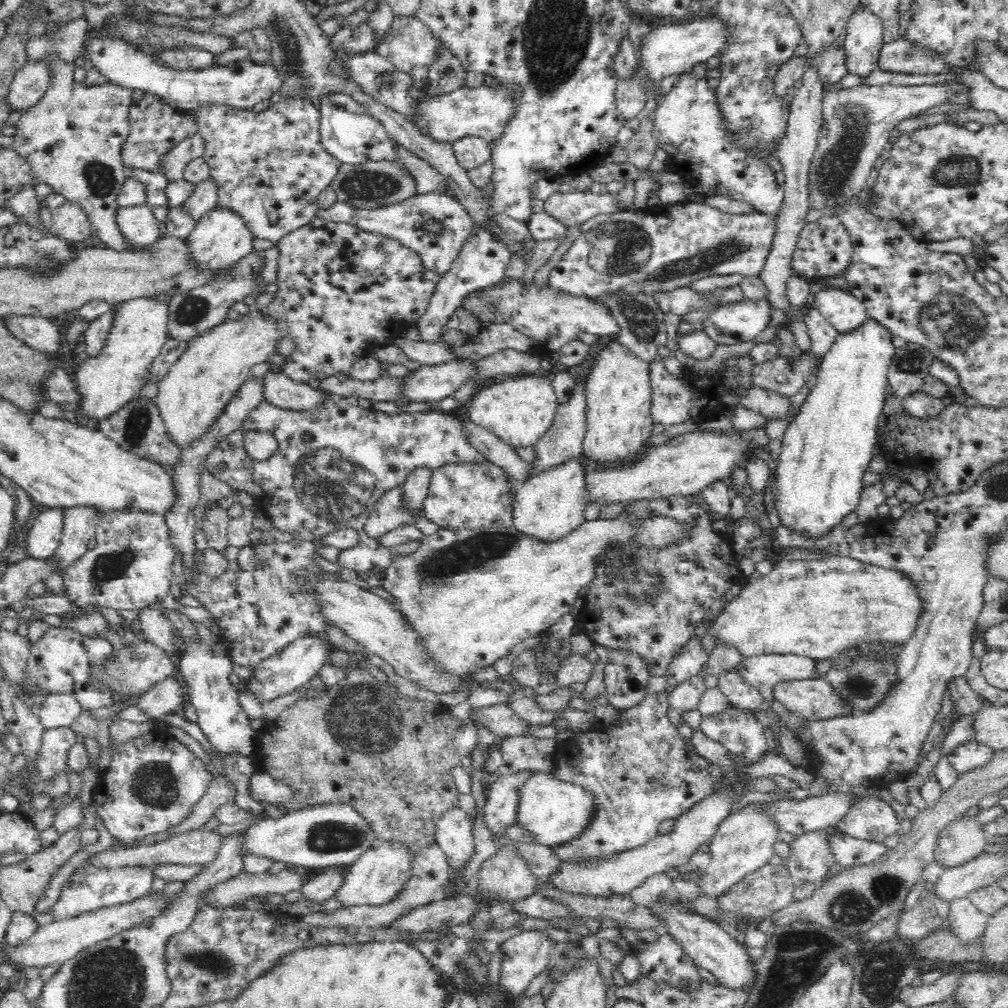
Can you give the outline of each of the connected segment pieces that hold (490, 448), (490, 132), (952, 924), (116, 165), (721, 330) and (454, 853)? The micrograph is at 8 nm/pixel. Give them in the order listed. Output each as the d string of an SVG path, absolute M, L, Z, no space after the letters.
M464 421L462 432L469 443L478 448L490 463L506 470L506 474L510 474L518 482L524 484L528 480L529 465L515 453L515 447L506 444L500 437L474 421Z
M499 84L482 85L476 88L464 86L442 96L427 95L425 102L420 106L421 116L416 126L422 133L428 133L441 142L453 144L464 136L480 136L488 144L494 143L505 136L504 132L516 114L522 94L524 94L524 87L520 85L506 87L504 84Z
M967 898L949 904L946 924L963 944L974 944L983 938L989 916L980 912Z
M56 52L48 54L44 60L50 71L48 88L34 106L20 111L20 119L15 123L16 132L12 136L10 148L30 165L30 176L36 184L48 184L54 193L62 195L66 201L77 204L84 211L90 221L92 234L100 245L116 252L150 250L152 244L140 246L130 243L117 221L117 196L128 175L122 152L131 134L130 106L137 92L110 82L90 86L86 86L84 82L78 83L74 80L73 62L62 60Z
M743 297L738 302L733 302L723 307L718 307L710 314L710 318L706 320L704 332L716 341L718 345L740 344L740 342L750 342L754 340L762 330L768 328L772 316L771 302L764 298L752 300Z
M462 808L443 812L436 823L434 842L446 853L449 873L454 867L463 867L474 853L472 824Z

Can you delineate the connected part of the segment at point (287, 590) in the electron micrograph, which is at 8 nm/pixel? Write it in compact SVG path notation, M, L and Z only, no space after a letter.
M342 528L326 536L318 545L298 540L252 545L256 553L254 570L242 569L237 561L240 548L228 546L223 555L228 568L217 578L206 574L203 567L204 554L197 550L198 574L194 578L186 578L186 589L214 616L231 660L252 670L261 660L277 655L302 636L328 641L326 621L319 612L313 591L306 586L303 570L314 572L314 568L318 568L314 561L317 547L335 547L340 551L358 544L359 533L352 528Z

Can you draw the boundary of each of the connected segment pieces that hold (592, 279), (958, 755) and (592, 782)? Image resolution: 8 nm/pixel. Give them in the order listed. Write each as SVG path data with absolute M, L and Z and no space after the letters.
M688 200L680 203L669 205L654 205L647 206L642 210L621 210L608 214L599 214L590 218L586 222L579 225L580 234L573 241L567 252L561 256L560 262L554 264L554 268L550 271L548 276L548 289L558 294L569 294L570 296L588 297L597 300L600 295L609 293L610 291L626 290L630 293L641 292L647 295L657 293L660 291L671 291L678 287L685 287L694 282L698 278L713 275L741 275L746 276L759 276L763 271L765 262L767 261L770 250L772 250L773 240L777 235L777 215L770 213L752 212L752 214L732 214L730 212L720 211L714 206L708 206L701 201Z
M971 740L958 745L947 757L958 776L990 765L997 750L980 741Z
M668 692L647 694L642 702L620 711L620 720L607 725L604 730L582 731L577 734L580 752L560 758L556 756L556 770L552 773L556 780L577 784L592 795L594 803L588 824L572 840L552 847L553 855L560 863L592 863L608 856L620 855L644 846L657 835L657 828L664 819L685 814L706 796L712 794L715 780L722 774L718 767L694 754L692 744L683 742L676 725L668 717Z

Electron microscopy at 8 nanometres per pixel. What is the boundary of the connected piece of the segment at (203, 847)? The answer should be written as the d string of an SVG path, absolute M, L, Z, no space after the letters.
M198 829L191 830L190 832L186 832L184 834L175 834L174 836L168 837L165 840L160 840L152 845L142 845L136 848L128 848L128 850L104 850L102 852L98 852L92 856L92 860L86 864L86 868L88 866L94 865L94 870L100 870L104 867L134 867L138 865L153 865L153 864L185 864L188 865L205 865L213 860L216 860L218 851L222 848L222 844L224 844L224 838L220 832L215 830L208 829Z

